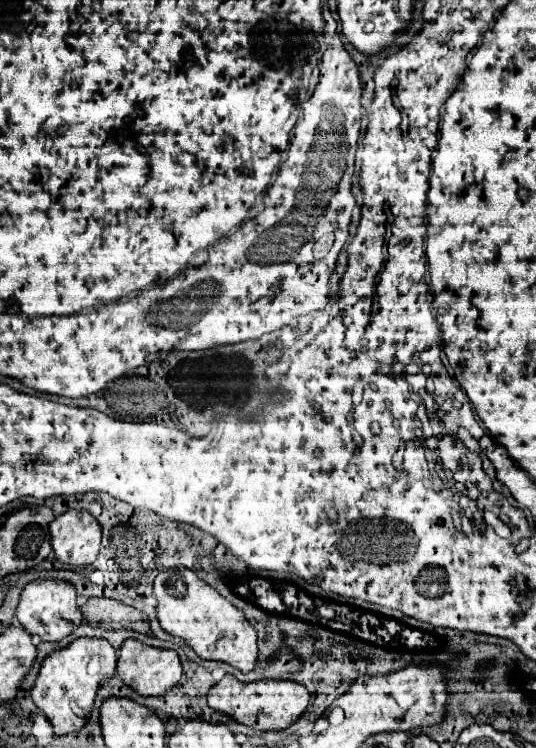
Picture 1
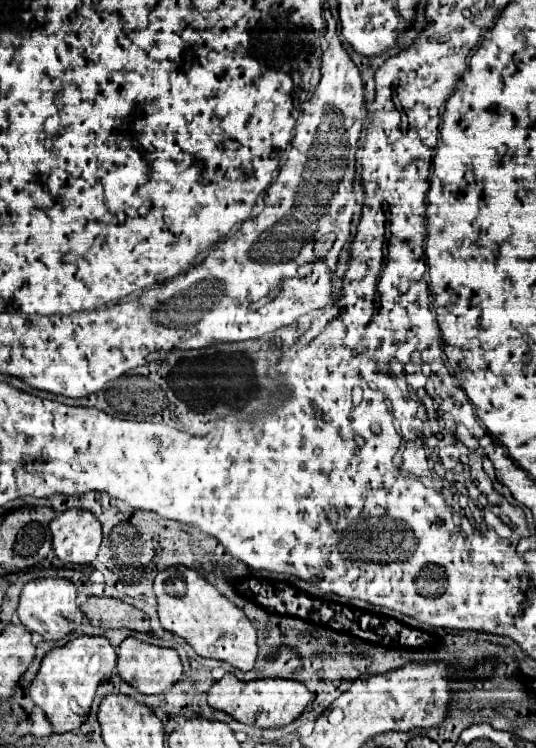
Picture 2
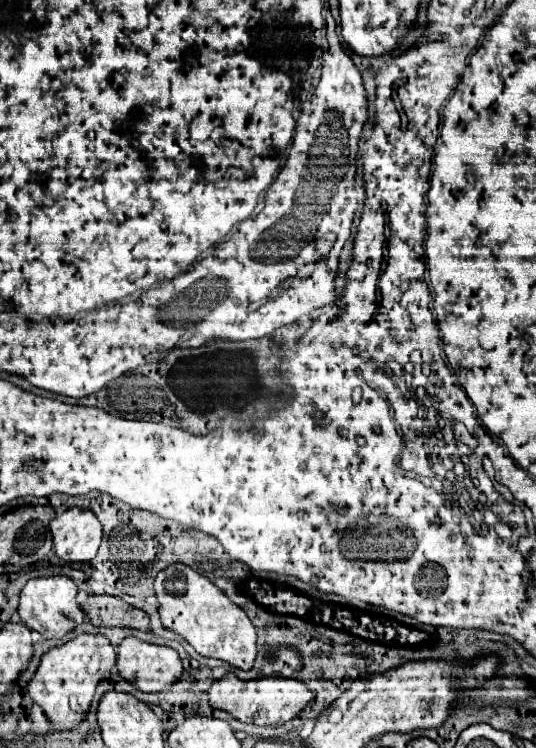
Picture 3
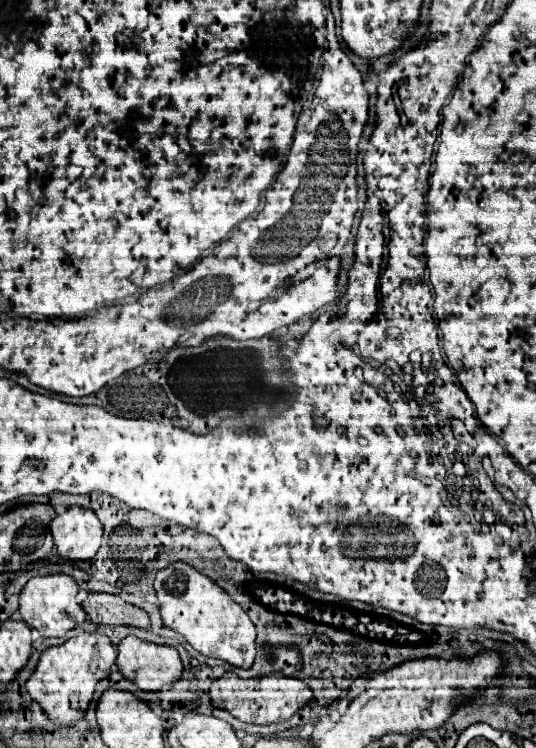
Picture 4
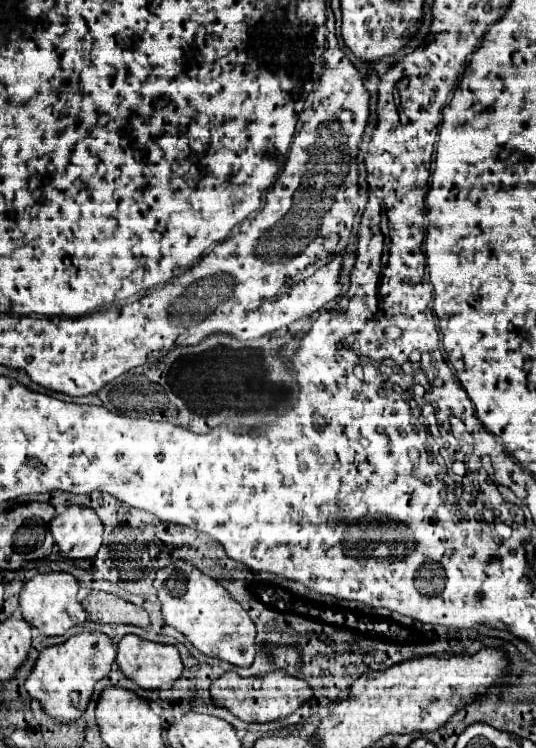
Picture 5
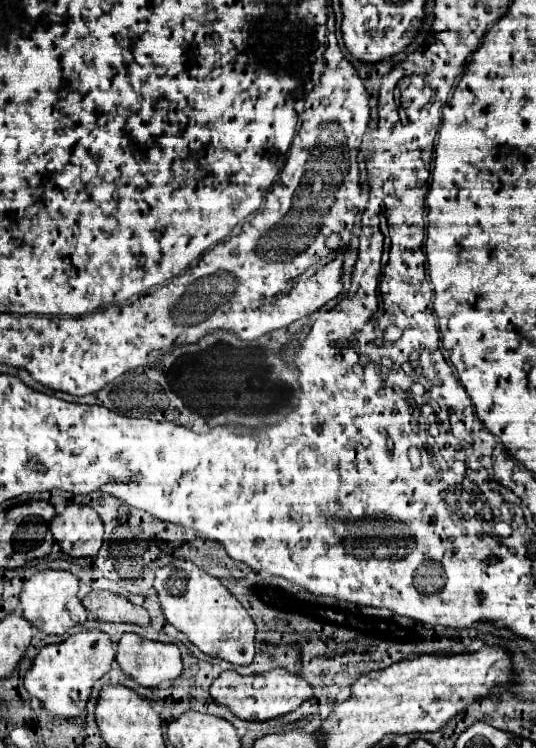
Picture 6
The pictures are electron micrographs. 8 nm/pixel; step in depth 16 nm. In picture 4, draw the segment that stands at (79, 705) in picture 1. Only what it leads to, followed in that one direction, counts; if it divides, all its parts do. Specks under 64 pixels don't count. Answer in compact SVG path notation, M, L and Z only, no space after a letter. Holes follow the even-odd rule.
M84 634L78 638L70 638L66 644L54 646L40 656L36 672L26 682L26 690L32 700L42 706L56 728L72 728L78 724L78 720L84 718L84 712L92 702L96 684L102 678L110 676L114 662L116 648L110 644L108 636Z

